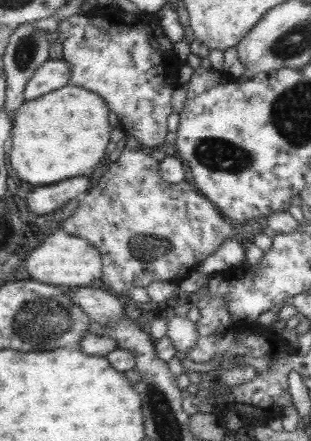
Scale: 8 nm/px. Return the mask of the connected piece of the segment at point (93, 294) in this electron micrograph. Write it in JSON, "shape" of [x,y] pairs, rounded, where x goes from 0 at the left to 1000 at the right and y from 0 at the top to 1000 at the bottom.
{"shape":[[[248,649],[232,651],[222,664],[260,694],[273,712],[286,712],[286,721],[299,730],[325,732],[325,739],[363,739],[383,730],[383,721],[395,714],[395,689],[383,678],[328,651]]]}

